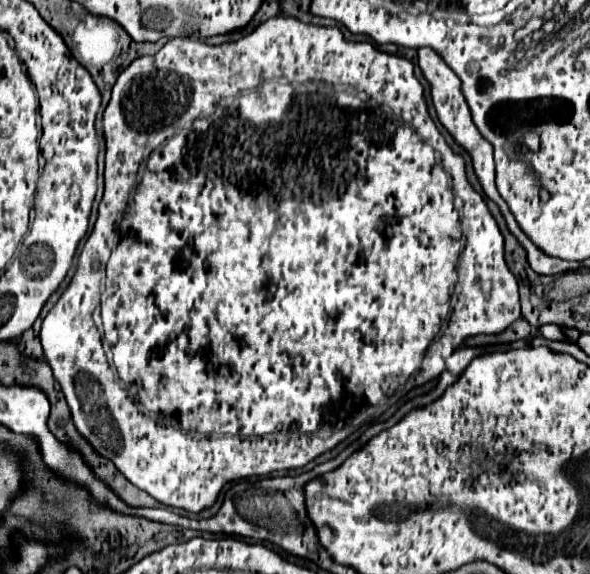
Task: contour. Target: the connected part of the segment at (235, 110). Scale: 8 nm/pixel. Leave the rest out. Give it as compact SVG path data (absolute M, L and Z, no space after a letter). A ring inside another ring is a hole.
M275 16L263 24L259 24L251 34L235 40L235 42L225 42L219 46L209 46L201 40L193 40L193 38L173 38L169 40L157 54L153 56L141 56L137 60L133 60L129 64L129 68L125 68L121 72L121 76L117 78L115 86L113 86L113 94L111 100L105 108L103 114L103 134L105 134L105 194L103 200L99 204L98 217L94 228L89 235L79 261L75 274L72 277L71 284L67 286L67 290L61 294L61 298L57 300L57 304L51 308L51 312L45 316L43 320L43 328L41 328L41 344L43 344L43 354L47 364L53 370L55 380L61 384L61 390L67 398L67 404L71 408L73 414L73 422L77 426L77 430L99 450L99 454L103 454L105 458L109 458L123 476L127 476L127 480L131 484L135 484L139 490L155 496L161 504L165 506L175 506L175 508L183 508L187 512L201 512L203 508L211 506L217 500L217 494L221 490L221 484L227 484L231 480L237 478L245 478L245 476L263 476L269 472L277 472L277 470L289 470L289 468L301 468L307 462L311 462L313 458L317 458L319 454L331 450L335 444L339 444L341 440L347 438L347 432L343 428L333 430L333 432L319 432L323 422L323 406L325 412L333 412L333 418L327 416L327 422L331 422L333 426L337 426L337 418L339 418L339 394L353 394L357 396L355 400L363 400L369 398L371 404L373 400L381 400L385 396L389 396L391 390L395 390L395 386L408 379L408 389L422 385L438 378L439 372L442 372L445 366L445 359L449 357L449 352L453 352L453 348L461 346L463 338L467 336L475 336L475 334L499 334L503 332L509 324L513 324L515 320L521 318L521 308L519 308L519 294L517 294L517 280L515 276L509 272L505 258L503 258L503 236L499 232L499 226L495 222L495 218L491 216L485 200L481 198L481 194L477 194L471 184L467 182L465 176L465 166L463 166L463 158L457 156L445 142L445 138L439 134L439 130L435 128L425 100L423 100L423 86L419 84L419 80L413 76L413 64L405 58L381 52L377 48L373 48L367 42L347 42L341 34L339 28L323 28L323 26L309 26L309 24L301 24L299 20L293 20L289 16ZM293 92L301 92L301 108L305 110L305 92L309 92L309 122L305 120L305 124L289 124L289 106L293 106ZM241 108L255 108L261 110L267 118L251 118L247 116ZM145 164L145 172L141 176L141 180L137 182L137 172L139 166ZM455 198L461 200L461 212L455 208ZM105 279L105 292L101 294L101 318L103 318L103 334L107 338L107 342L111 344L113 350L113 364L115 368L109 364L103 344L101 344L101 334L93 322L93 310L99 304L100 284ZM115 372L121 376L121 380L125 380L125 386L119 386L115 382ZM129 388L139 388L139 396L129 396Z

